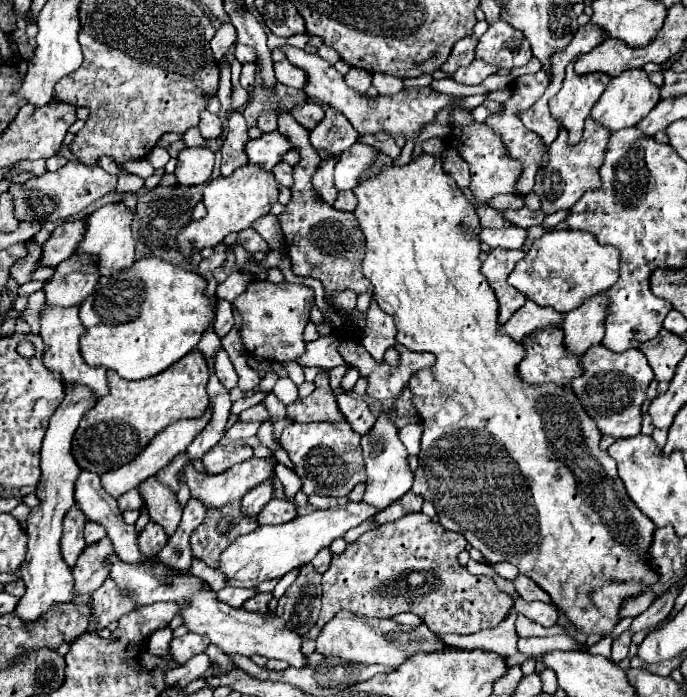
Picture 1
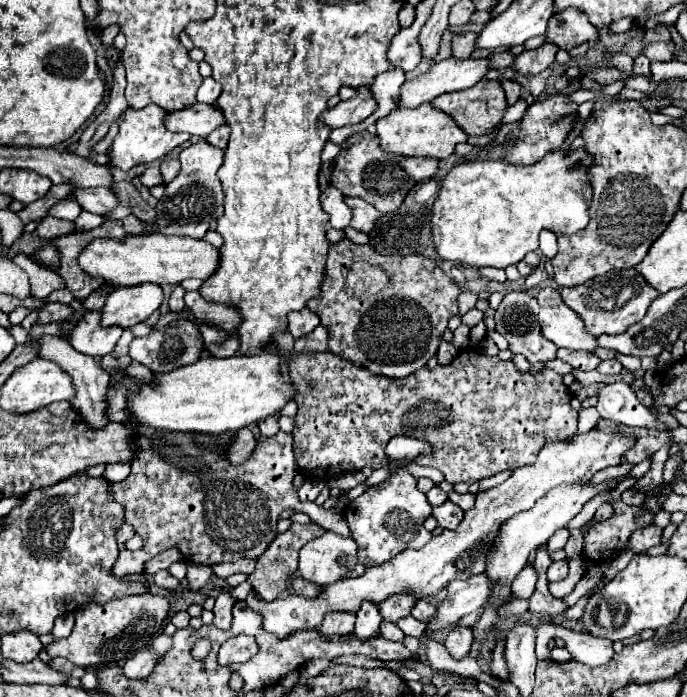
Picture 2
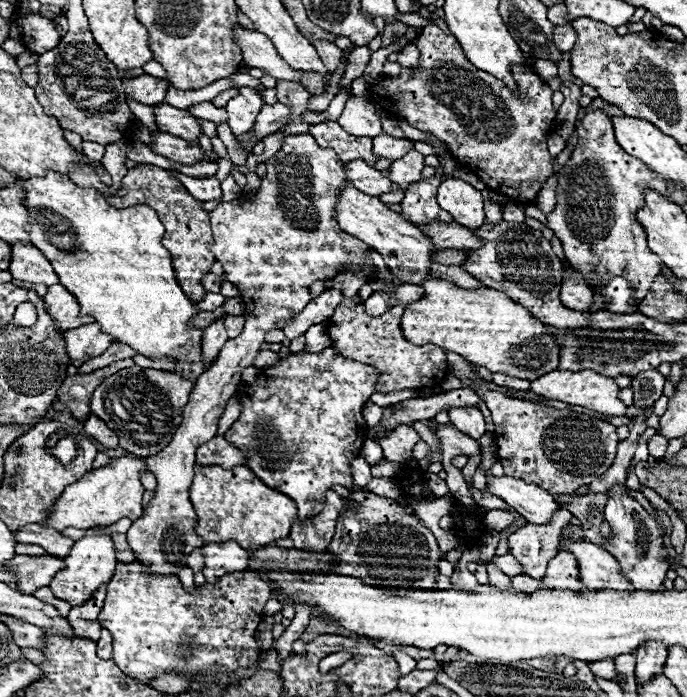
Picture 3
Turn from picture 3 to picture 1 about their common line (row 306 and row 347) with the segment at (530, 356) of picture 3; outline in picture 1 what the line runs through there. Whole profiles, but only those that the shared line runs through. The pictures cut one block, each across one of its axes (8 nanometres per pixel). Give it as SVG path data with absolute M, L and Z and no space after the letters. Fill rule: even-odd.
M420 154L416 160L412 160L406 166L388 166L380 176L366 178L362 180L356 188L354 194L358 196L358 206L354 210L360 228L366 236L366 256L362 262L364 276L372 282L374 286L374 296L380 304L380 308L394 318L396 324L396 340L406 346L412 352L430 352L436 356L436 362L430 368L416 370L408 382L408 388L412 392L412 404L416 412L422 416L424 424L424 434L422 434L422 450L418 454L418 470L414 476L414 486L412 492L422 496L424 500L432 502L432 506L438 512L440 524L446 530L458 532L466 538L466 542L472 548L478 548L482 556L490 562L510 562L514 564L522 576L528 576L534 580L540 588L544 588L552 604L570 620L570 624L590 636L590 634L600 634L600 636L610 636L614 626L620 622L620 606L628 596L636 596L644 592L644 588L652 586L658 582L656 572L652 572L650 566L650 546L654 540L654 530L656 526L648 516L644 516L636 504L628 498L628 492L618 476L616 462L610 458L608 452L600 450L600 430L596 422L586 414L582 408L580 400L572 392L570 386L562 384L524 384L518 376L518 364L524 358L524 346L516 340L512 340L506 332L500 332L500 322L498 322L498 300L492 290L492 286L486 282L486 278L480 272L480 220L476 214L476 208L472 202L464 198L452 176L448 176L442 170L442 160L430 154ZM642 572L652 572L652 576L644 578Z

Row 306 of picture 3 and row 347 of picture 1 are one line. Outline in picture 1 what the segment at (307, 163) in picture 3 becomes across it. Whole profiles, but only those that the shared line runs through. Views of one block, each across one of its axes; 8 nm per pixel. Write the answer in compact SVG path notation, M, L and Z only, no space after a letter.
M252 282L246 292L236 298L236 308L244 318L242 342L250 356L262 360L296 360L304 354L306 342L302 340L304 326L310 320L310 308L314 302L314 292L302 284L272 284L272 282Z

